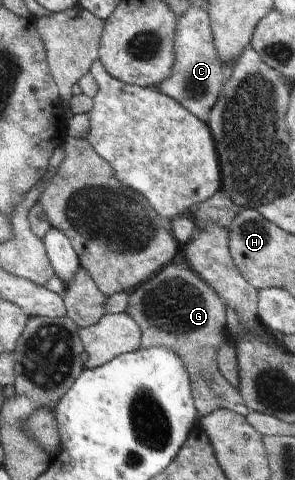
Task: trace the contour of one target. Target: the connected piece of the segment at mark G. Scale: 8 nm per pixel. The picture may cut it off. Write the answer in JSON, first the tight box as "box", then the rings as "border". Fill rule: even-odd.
{"box":[126,263,250,418],"border":[[[171,263],[131,291],[126,312],[140,327],[141,348],[165,346],[182,359],[189,374],[194,407],[200,416],[209,415],[212,411],[223,408],[234,411],[245,418],[246,415],[249,415],[250,409],[245,405],[238,388],[233,387],[221,375],[218,368],[218,348],[230,336],[226,327],[226,308],[222,299],[191,268],[181,269]]]}

